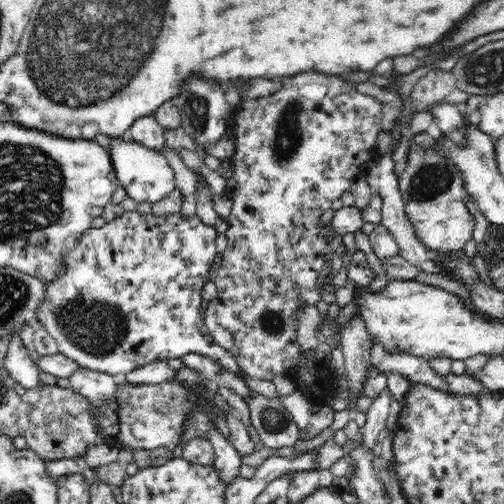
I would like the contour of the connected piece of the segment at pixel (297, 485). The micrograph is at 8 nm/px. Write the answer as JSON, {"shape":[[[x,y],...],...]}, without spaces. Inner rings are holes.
{"shape":[[[330,470],[297,471],[289,475],[288,501],[300,500],[315,488],[334,486],[335,476]]]}

